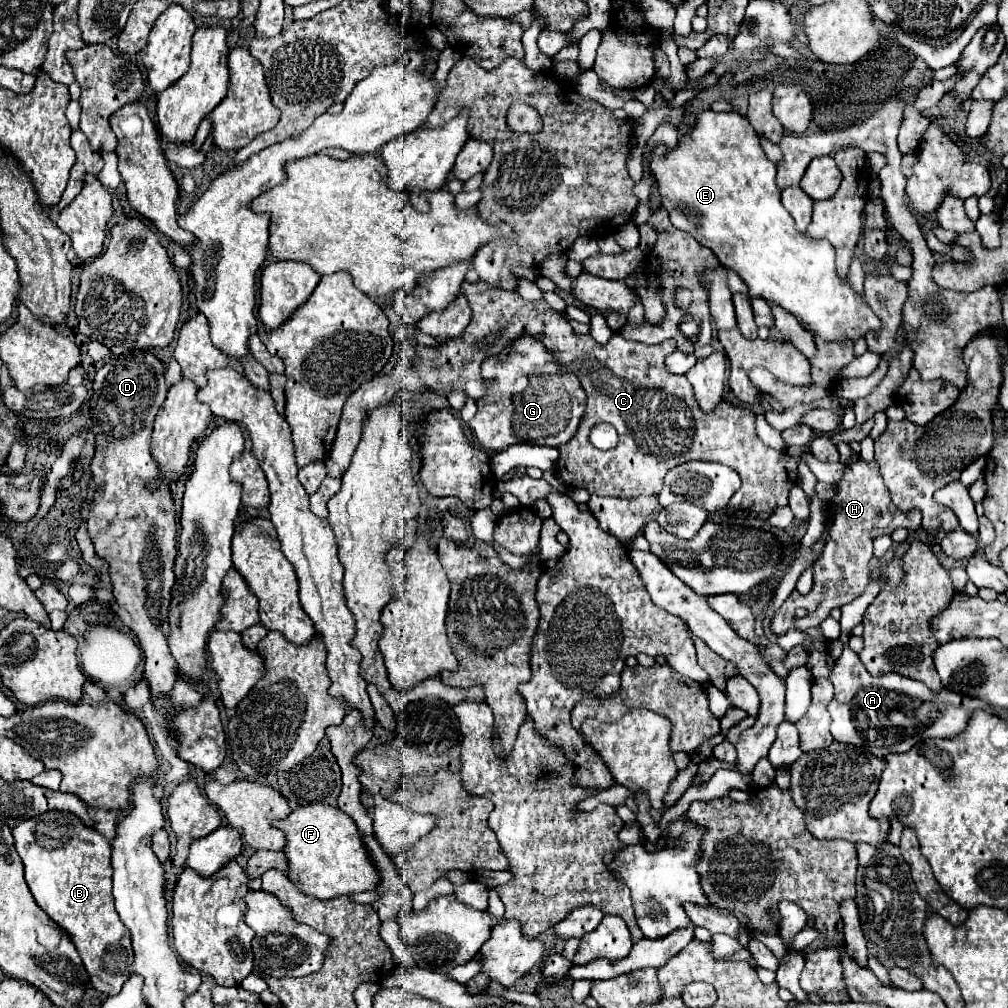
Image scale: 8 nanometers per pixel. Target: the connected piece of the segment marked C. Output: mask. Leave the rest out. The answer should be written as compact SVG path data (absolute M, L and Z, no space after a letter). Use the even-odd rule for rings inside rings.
M463 283L461 293L465 295L465 299L471 305L471 321L465 327L461 337L445 341L445 343L435 345L435 347L419 345L417 347L417 355L419 355L417 361L401 359L389 375L373 377L371 381L363 383L359 387L359 391L355 391L349 397L349 401L345 403L345 411L343 411L339 429L337 429L337 437L335 437L333 447L331 447L331 451L325 459L329 477L341 479L343 473L347 471L347 467L351 465L351 457L357 449L359 439L361 439L361 423L363 423L365 415L369 413L369 409L379 407L381 403L389 401L395 393L399 393L403 389L419 391L423 387L437 389L443 395L451 387L457 387L457 389L463 389L467 393L467 397L479 399L481 395L487 393L487 385L489 385L481 377L481 363L485 361L485 357L497 357L505 351L505 347L509 347L519 337L531 335L545 345L545 349L555 357L555 361L565 371L573 373L581 381L581 385L587 393L587 405L585 405L585 415L581 419L581 427L575 433L575 437L569 443L565 443L565 447L559 449L561 455L559 455L559 463L555 467L557 475L565 481L565 485L569 489L583 487L589 493L609 495L609 497L619 497L619 499L637 499L641 495L655 495L661 489L661 479L665 477L665 473L669 469L673 469L675 465L681 465L685 461L699 459L699 461L725 463L727 467L731 467L733 471L737 471L741 475L741 487L729 501L731 511L753 509L757 513L763 513L763 511L773 511L779 505L787 505L787 495L789 495L791 487L797 483L799 457L789 457L787 451L775 451L775 449L763 445L759 441L759 437L755 435L755 413L753 411L747 411L743 407L733 407L731 403L721 401L711 413L705 413L697 405L693 385L687 381L687 377L685 375L673 375L665 369L665 363L663 363L665 357L671 355L677 349L677 343L673 339L663 341L661 345L645 345L645 343L629 341L621 333L613 333L609 343L599 345L591 335L575 333L573 327L569 325L569 321L563 317L563 313L547 307L547 303L543 299L541 301L525 301L515 291L485 287L485 283ZM603 421L613 425L619 433L617 447L613 447L609 451L593 449L593 445L589 443L591 429L597 423L603 423Z

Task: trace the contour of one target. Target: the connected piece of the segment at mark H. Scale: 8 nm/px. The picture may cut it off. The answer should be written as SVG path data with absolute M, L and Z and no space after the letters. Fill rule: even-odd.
M857 461L853 465L845 467L845 475L841 483L837 485L835 499L827 505L827 519L829 519L829 537L823 547L821 557L817 559L813 571L815 571L815 585L807 595L801 595L793 591L787 601L781 605L781 609L771 619L771 633L781 637L791 627L797 627L801 631L819 627L831 613L833 607L841 607L845 603L851 603L855 597L859 597L867 583L865 583L865 567L869 567L873 557L873 539L877 535L891 535L897 527L907 527L911 531L919 529L921 515L917 511L909 511L907 519L893 519L895 507L891 505L889 491L883 487L881 475L877 475L877 463L865 463ZM795 609L807 609L807 617L797 619L795 623Z

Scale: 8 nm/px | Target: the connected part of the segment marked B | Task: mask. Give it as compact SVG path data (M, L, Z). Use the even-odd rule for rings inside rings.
M27 819L13 829L13 837L25 865L25 881L37 905L71 935L93 987L117 995L131 975L133 949L131 933L121 923L111 895L109 841L79 819L73 823ZM49 843L61 843L61 847L49 847Z

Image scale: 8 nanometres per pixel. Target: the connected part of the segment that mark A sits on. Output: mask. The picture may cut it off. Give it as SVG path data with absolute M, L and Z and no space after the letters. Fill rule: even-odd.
M845 645L843 655L835 661L829 679L835 685L835 697L827 707L829 713L831 713L831 719L833 719L831 721L833 739L839 741L839 743L865 747L875 757L885 757L889 753L905 753L905 751L909 751L913 747L913 743L917 743L921 739L953 737L953 735L957 735L957 733L961 733L965 729L965 725L969 721L969 715L975 709L993 711L993 707L989 707L987 703L981 703L981 699L965 699L965 695L957 695L957 693L945 691L945 689L941 689L939 693L933 693L923 683L913 681L913 679L903 677L903 675L897 675L893 671L873 677L873 675L867 673L863 663L859 661L859 655L853 653L849 649L849 645Z

